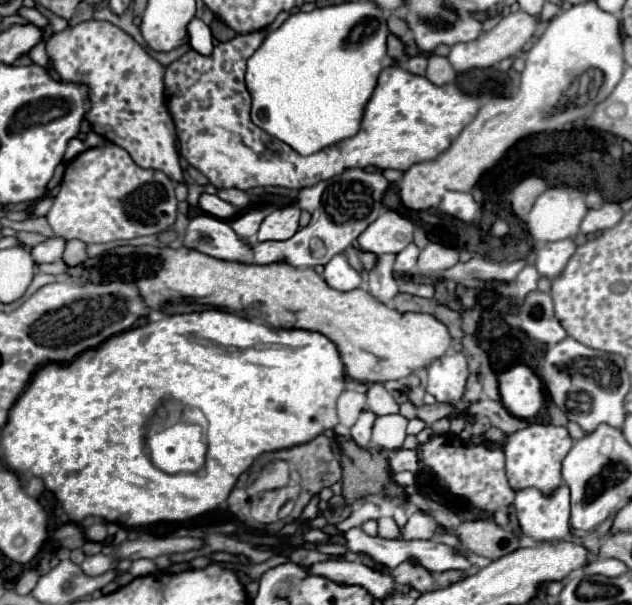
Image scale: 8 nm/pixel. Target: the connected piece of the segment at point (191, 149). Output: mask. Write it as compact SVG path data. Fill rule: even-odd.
M266 27L256 33L236 35L232 41L218 43L208 57L190 49L166 67L164 99L176 125L180 155L202 171L216 189L236 187L250 191L266 185L304 189L354 167L406 171L414 163L432 161L446 151L478 113L478 97L468 97L454 85L436 87L426 77L390 65L378 77L360 131L346 141L302 157L290 145L266 135L250 119L250 93L246 93L244 81L246 61L266 35Z

